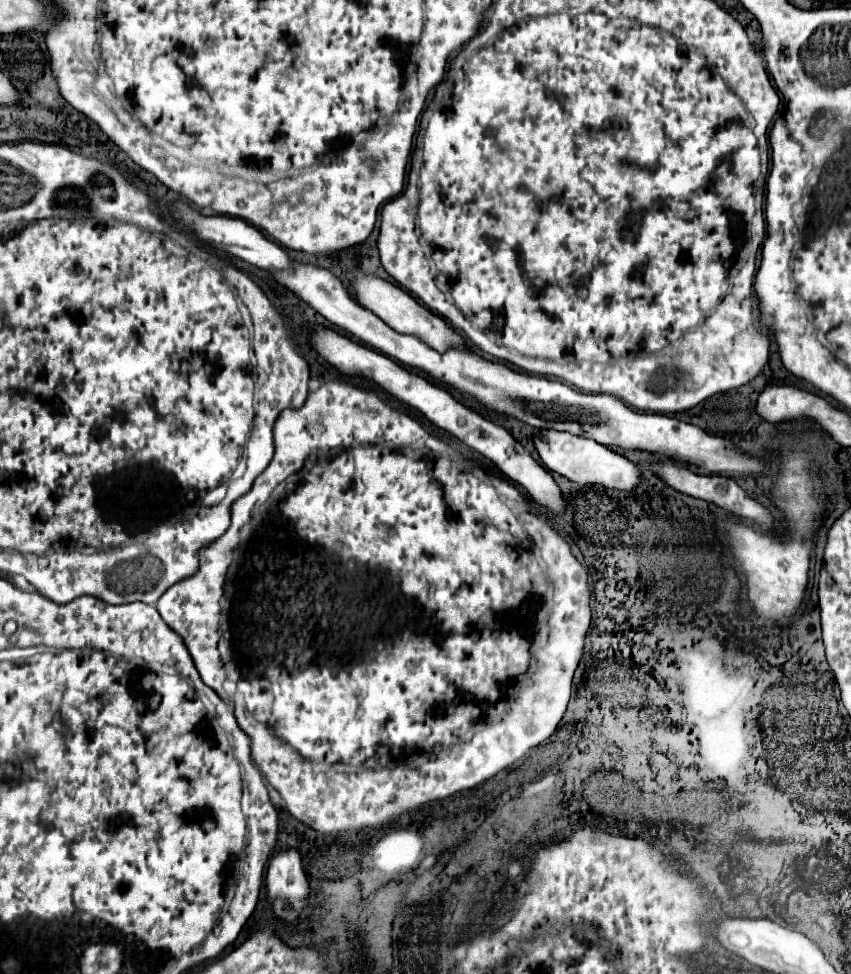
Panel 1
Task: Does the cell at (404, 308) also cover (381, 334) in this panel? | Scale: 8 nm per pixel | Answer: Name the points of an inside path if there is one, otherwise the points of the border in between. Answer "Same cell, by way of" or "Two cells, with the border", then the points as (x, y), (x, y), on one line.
Two cells, with the border (351, 290), (359, 304), (362, 304), (365, 308), (371, 310), (373, 314), (379, 316), (395, 332), (419, 337), (427, 346), (439, 352)

